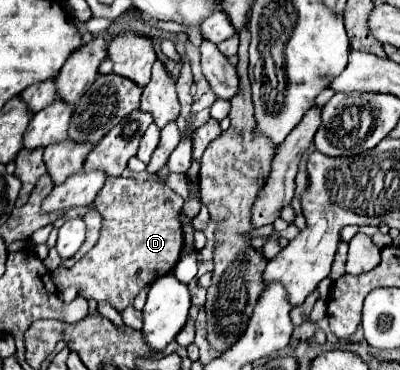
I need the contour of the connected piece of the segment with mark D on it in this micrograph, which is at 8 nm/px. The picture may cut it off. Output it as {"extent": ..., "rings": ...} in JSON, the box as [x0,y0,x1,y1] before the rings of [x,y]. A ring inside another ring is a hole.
{"extent":[52,176,184,312],"rings":[[[122,176],[108,178],[92,202],[102,216],[100,238],[96,246],[70,270],[60,266],[52,272],[56,288],[64,290],[68,286],[76,286],[80,296],[96,302],[108,302],[122,312],[134,302],[146,284],[168,274],[178,262],[180,248],[184,244],[182,224],[178,218],[182,204],[184,200],[164,182],[138,182]]]}

